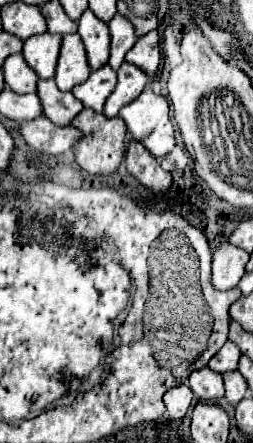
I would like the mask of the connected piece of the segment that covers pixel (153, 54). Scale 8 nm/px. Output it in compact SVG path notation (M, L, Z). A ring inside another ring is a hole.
M148 32L146 36L138 38L138 42L126 54L126 62L138 66L146 74L156 74L160 60L162 60L162 56L160 56L158 32Z

